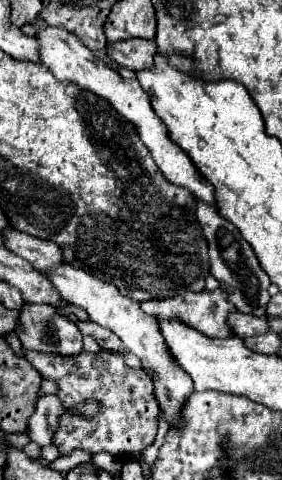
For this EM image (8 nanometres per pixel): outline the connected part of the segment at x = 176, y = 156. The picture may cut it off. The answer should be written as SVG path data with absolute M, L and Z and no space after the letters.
M46 26L42 30L36 32L34 36L38 40L38 54L40 60L48 66L48 70L62 82L76 82L82 88L90 88L90 92L102 96L104 100L108 100L124 118L128 118L136 130L138 136L142 138L142 142L146 144L146 148L150 150L154 162L158 164L158 168L162 170L162 174L166 176L168 182L178 184L188 188L198 200L212 204L214 206L214 188L202 178L198 176L198 170L194 168L194 164L190 162L190 158L168 138L166 126L158 120L158 116L152 112L150 106L150 98L148 94L140 88L138 80L126 80L122 78L116 70L108 68L100 58L92 56L94 52L88 50L78 38L72 36L72 32L66 32L66 28L58 28L58 26Z

